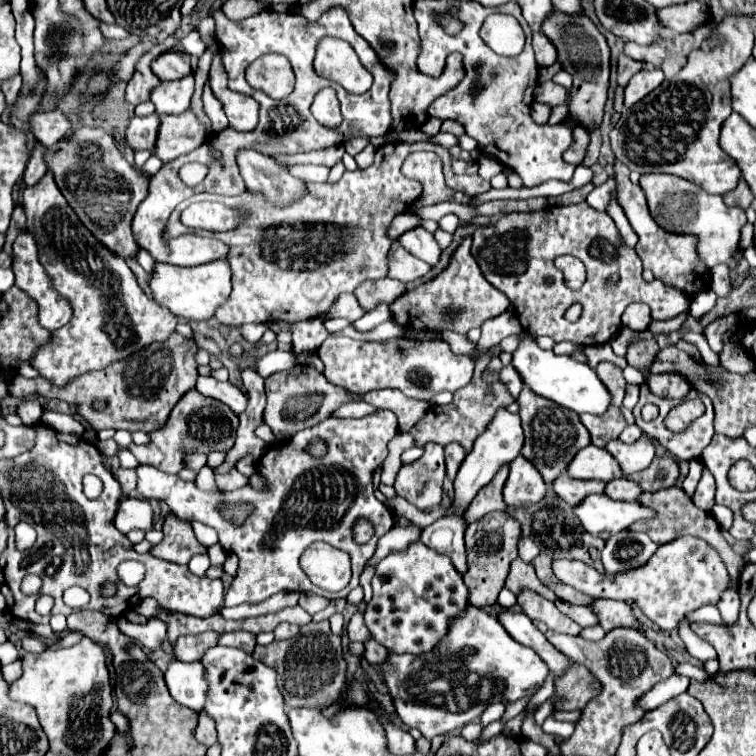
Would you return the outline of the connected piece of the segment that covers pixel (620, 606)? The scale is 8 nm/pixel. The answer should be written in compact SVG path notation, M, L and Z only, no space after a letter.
M595 599L589 605L591 605L591 611L599 615L599 623L605 631L611 631L615 627L637 627L637 619L629 603L615 601L615 599Z

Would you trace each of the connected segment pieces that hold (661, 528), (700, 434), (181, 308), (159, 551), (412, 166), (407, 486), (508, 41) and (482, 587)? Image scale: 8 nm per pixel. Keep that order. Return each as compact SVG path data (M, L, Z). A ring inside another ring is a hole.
M669 487L669 489L661 489L661 491L655 491L655 493L643 493L639 499L639 503L643 503L645 507L651 507L657 517L655 519L649 519L649 521L639 521L639 523L633 523L629 527L629 531L641 531L641 533L647 533L651 535L651 539L657 543L657 545L665 545L665 543L671 543L673 539L677 537L683 537L683 535L693 535L693 537L699 537L699 539L705 539L707 543L711 543L711 547L715 547L715 551L719 551L719 557L723 559L723 565L727 567L729 575L733 579L739 579L741 575L741 569L743 569L743 557L737 555L729 543L721 537L721 527L717 525L717 521L713 519L713 515L697 509L693 505L693 501L685 495L683 489L679 487Z
M643 383L641 385L641 397L639 397L639 403L635 405L635 409L633 409L633 415L635 415L635 421L637 421L637 425L643 429L643 433L645 435L649 435L651 439L655 439L657 443L661 443L667 451L671 451L675 457L679 457L679 459L697 459L699 455L701 455L701 451L709 445L709 441L711 441L711 437L713 437L713 433L715 433L713 420L714 420L714 408L709 397L705 396L698 391L691 389L684 400L700 398L705 404L705 415L701 417L701 419L697 419L697 421L693 421L685 431L681 431L681 433L673 433L673 431L669 431L667 427L665 427L665 417L667 417L667 413L671 411L671 407L675 407L677 405L677 401L675 399L659 399L657 395L651 395L651 389L647 387L647 383ZM645 403L655 403L657 407L659 407L659 417L655 419L655 421L643 421L643 417L641 417L641 407L645 405Z
M211 261L195 267L173 267L169 263L155 263L153 273L149 275L149 289L153 299L167 307L173 315L187 321L203 321L213 315L213 311L229 297L231 293L231 269L225 261Z
M169 513L163 523L163 541L159 545L153 545L149 553L163 561L187 565L193 555L205 551L207 549L195 539L193 527Z
M434 152L411 153L403 163L403 175L421 181L422 193L414 203L418 207L431 206L435 203L443 203L443 201L455 201L461 205L469 205L473 199L445 185L442 161Z
M427 443L421 459L401 467L393 487L399 497L407 499L421 511L427 511L441 503L443 479L445 479L445 449L441 445Z
M493 13L481 27L483 41L499 55L515 57L523 51L525 35L517 19L505 13Z
M499 511L499 513L489 513L483 519L471 523L465 531L465 547L467 547L467 565L469 571L465 573L463 581L467 583L469 589L469 603L483 607L483 605L493 605L497 601L499 591L505 583L509 563L517 557L517 541L521 535L521 527L511 515Z

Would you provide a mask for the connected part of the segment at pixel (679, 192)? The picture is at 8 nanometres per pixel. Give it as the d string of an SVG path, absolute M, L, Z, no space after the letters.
M641 175L639 185L645 191L649 213L659 227L665 227L665 231L671 233L697 235L697 255L707 267L715 267L717 263L735 265L731 253L737 249L741 227L747 223L741 207L727 207L721 195L707 195L695 183L675 175Z

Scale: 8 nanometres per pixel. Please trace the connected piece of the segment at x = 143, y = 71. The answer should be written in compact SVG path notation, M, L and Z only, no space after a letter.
M155 45L153 49L149 49L135 65L135 73L131 77L131 81L127 83L127 91L125 91L125 99L131 105L139 105L143 101L149 99L149 93L153 87L159 85L159 79L153 75L153 71L149 69L149 63L161 55L165 49L161 45Z

